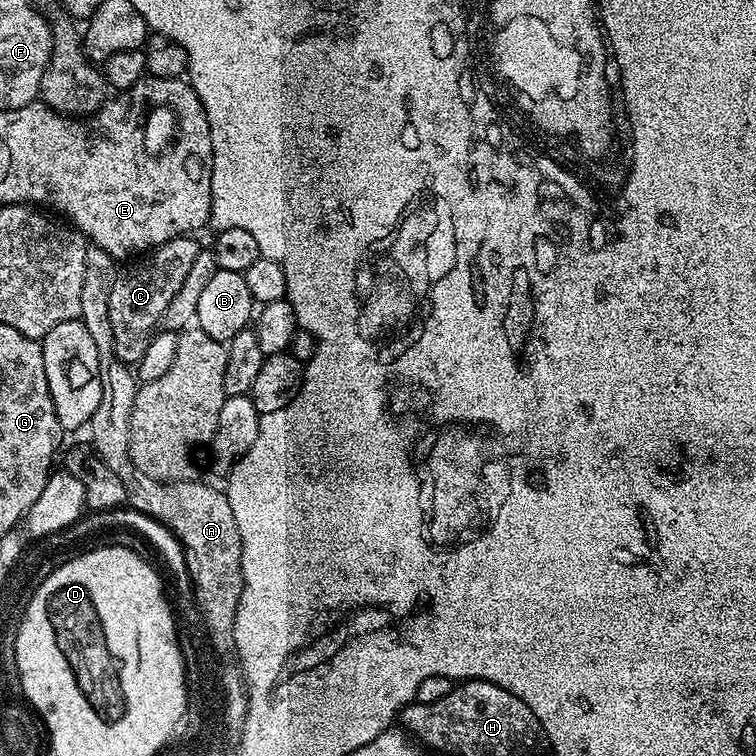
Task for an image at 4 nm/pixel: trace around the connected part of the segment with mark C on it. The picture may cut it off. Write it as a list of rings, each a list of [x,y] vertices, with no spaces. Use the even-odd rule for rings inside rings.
[[[191,235],[176,236],[161,244],[159,248],[153,249],[148,255],[145,255],[138,264],[132,264],[126,268],[121,267],[110,286],[109,299],[109,319],[110,328],[113,331],[114,350],[117,358],[127,364],[137,364],[146,352],[146,347],[152,339],[160,318],[165,312],[166,307],[170,306],[171,299],[178,294],[186,280],[190,269],[200,251],[199,245]]]

